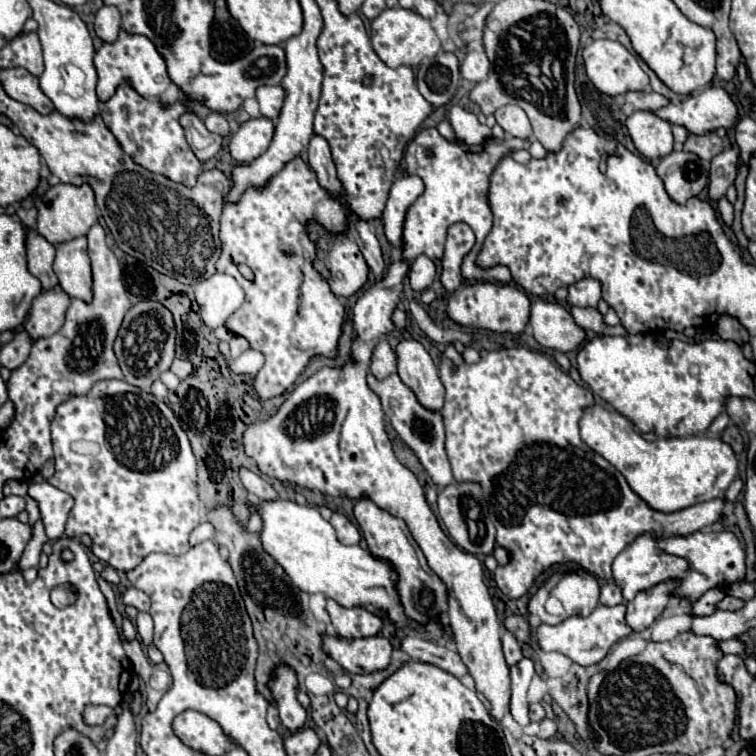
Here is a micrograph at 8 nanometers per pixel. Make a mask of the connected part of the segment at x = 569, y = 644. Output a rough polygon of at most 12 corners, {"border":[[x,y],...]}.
{"border":[[626,606],[536,628],[538,646],[594,666],[634,634]]}

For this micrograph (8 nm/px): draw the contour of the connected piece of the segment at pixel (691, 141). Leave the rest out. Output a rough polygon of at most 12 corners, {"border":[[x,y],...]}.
{"border":[[716,132],[690,134],[684,150],[714,158],[724,144]]}

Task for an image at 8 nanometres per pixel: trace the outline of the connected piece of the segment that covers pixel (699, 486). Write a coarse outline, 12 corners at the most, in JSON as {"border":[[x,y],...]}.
{"border":[[606,402],[580,436],[658,512],[720,498],[732,448],[698,434],[646,442]]}

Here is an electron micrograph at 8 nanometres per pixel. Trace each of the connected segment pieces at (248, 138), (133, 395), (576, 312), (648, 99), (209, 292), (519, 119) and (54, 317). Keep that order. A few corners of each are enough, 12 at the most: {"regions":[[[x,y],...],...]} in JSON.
{"regions":[[[250,118],[232,134],[230,154],[252,162],[274,136],[270,118]],[[124,380],[56,408],[66,536],[130,572],[204,520],[174,412]],[[568,306],[576,324],[598,336],[626,336],[622,324],[608,326],[598,308]],[[626,92],[634,110],[658,110],[668,100],[656,92]],[[228,274],[194,286],[208,328],[242,306],[242,286]],[[502,106],[494,116],[506,134],[528,140],[530,120],[520,106]],[[60,286],[32,302],[24,332],[32,342],[62,328],[70,296]]]}

